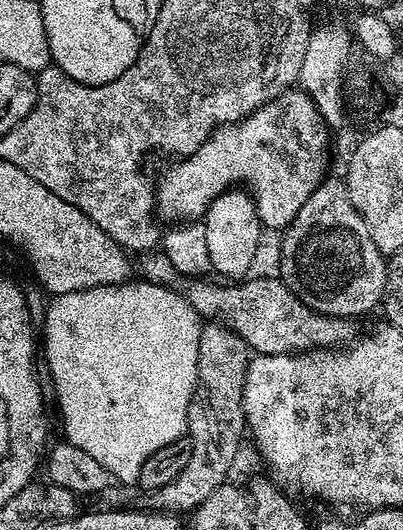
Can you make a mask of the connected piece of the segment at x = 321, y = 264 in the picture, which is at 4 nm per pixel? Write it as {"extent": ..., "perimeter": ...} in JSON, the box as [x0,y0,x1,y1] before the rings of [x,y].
{"extent":[281,179,387,318],"perimeter":[[[323,179],[322,185],[313,192],[300,206],[300,214],[286,229],[282,240],[282,272],[281,280],[288,285],[295,294],[321,316],[337,316],[339,318],[355,318],[365,312],[377,309],[382,302],[382,295],[386,289],[386,261],[387,257],[372,242],[372,234],[360,218],[356,206],[348,198],[348,190],[341,179]]]}

